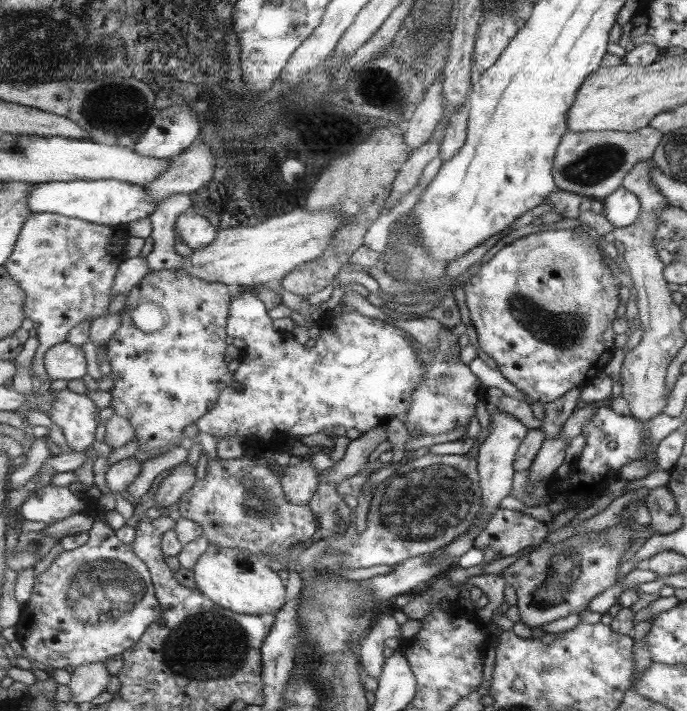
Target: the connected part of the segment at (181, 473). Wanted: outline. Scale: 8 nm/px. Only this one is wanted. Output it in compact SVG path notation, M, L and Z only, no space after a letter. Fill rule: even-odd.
M184 460L162 480L155 493L156 506L164 509L182 498L196 484L196 466L189 465Z

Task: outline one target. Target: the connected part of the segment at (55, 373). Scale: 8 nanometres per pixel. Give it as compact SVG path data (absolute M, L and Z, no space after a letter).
M66 341L50 348L45 354L45 368L48 379L78 380L87 376L87 360L82 346L74 346Z

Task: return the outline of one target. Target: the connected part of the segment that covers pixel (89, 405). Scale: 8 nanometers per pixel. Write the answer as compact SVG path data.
M70 389L51 390L54 394L47 416L62 428L67 445L72 451L85 451L95 440L98 407L87 395Z

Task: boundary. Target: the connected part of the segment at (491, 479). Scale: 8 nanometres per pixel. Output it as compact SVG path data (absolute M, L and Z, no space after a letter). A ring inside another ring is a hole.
M494 411L491 426L490 435L479 446L479 453L477 454L480 485L484 502L481 503L481 513L475 521L476 524L481 518L488 520L494 514L494 511L500 508L501 500L511 494L514 476L514 458L517 458L519 446L529 431L518 418L505 411Z

